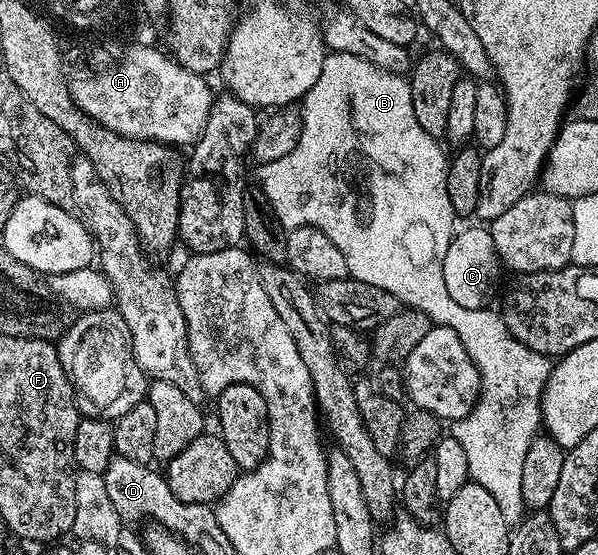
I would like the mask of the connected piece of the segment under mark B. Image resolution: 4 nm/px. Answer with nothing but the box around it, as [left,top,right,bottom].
[259,52,551,527]

